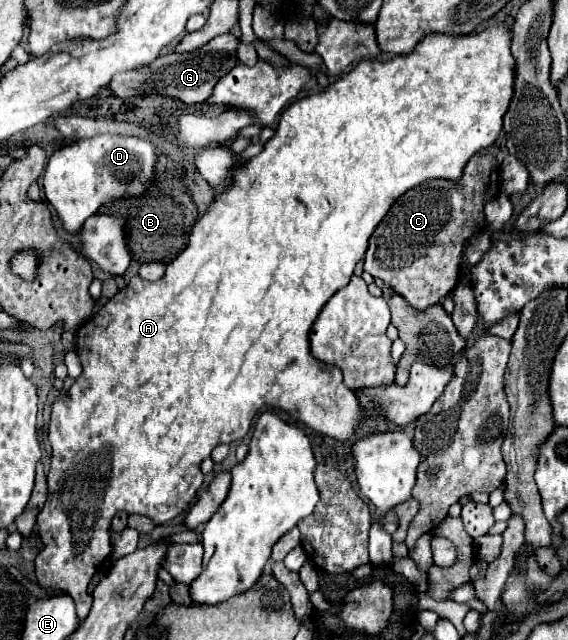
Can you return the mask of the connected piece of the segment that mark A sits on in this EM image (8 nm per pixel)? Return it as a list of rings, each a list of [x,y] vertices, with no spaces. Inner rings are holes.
[[[500,22],[482,32],[472,32],[470,36],[446,36],[446,34],[432,32],[424,36],[424,40],[420,40],[420,44],[410,54],[394,56],[388,60],[362,60],[328,88],[312,96],[300,98],[284,110],[284,114],[280,116],[276,134],[266,142],[264,150],[258,156],[254,156],[242,168],[238,168],[238,172],[234,174],[234,184],[226,192],[222,192],[212,202],[208,214],[194,224],[188,238],[188,246],[180,252],[180,256],[176,256],[174,262],[168,264],[166,276],[156,282],[148,282],[140,276],[134,276],[124,290],[116,292],[102,306],[96,318],[88,320],[78,330],[76,344],[78,344],[78,356],[82,360],[84,372],[72,384],[68,396],[58,398],[56,404],[52,406],[52,420],[48,428],[48,438],[54,450],[52,466],[48,474],[52,512],[50,512],[50,506],[46,504],[44,510],[38,514],[38,528],[40,528],[42,542],[46,546],[44,552],[48,552],[50,544],[54,544],[54,562],[48,564],[50,560],[46,562],[38,560],[36,564],[38,584],[46,588],[58,588],[70,594],[74,602],[86,602],[90,606],[92,596],[88,594],[88,582],[96,574],[98,566],[112,552],[112,546],[110,546],[112,516],[120,510],[126,510],[130,514],[144,514],[152,518],[154,524],[164,524],[176,518],[178,514],[182,514],[184,508],[190,504],[190,500],[196,496],[198,488],[202,486],[204,480],[200,468],[202,460],[210,456],[218,444],[232,444],[244,438],[246,432],[250,430],[252,418],[264,404],[272,404],[286,410],[296,420],[302,420],[306,426],[330,438],[336,438],[342,442],[352,438],[352,434],[362,422],[362,412],[358,408],[356,394],[344,384],[342,372],[336,366],[318,362],[310,354],[310,344],[308,344],[310,328],[316,316],[320,314],[320,308],[324,308],[324,304],[328,302],[328,298],[338,288],[344,288],[344,284],[350,282],[356,262],[366,252],[368,236],[372,236],[376,224],[380,224],[380,220],[388,214],[388,208],[394,204],[394,200],[404,192],[408,192],[410,188],[414,188],[416,184],[422,184],[424,180],[432,180],[432,178],[460,180],[470,156],[496,142],[502,130],[502,118],[514,96],[514,80],[516,80],[516,62],[510,50],[510,28],[506,26],[506,22]]]

